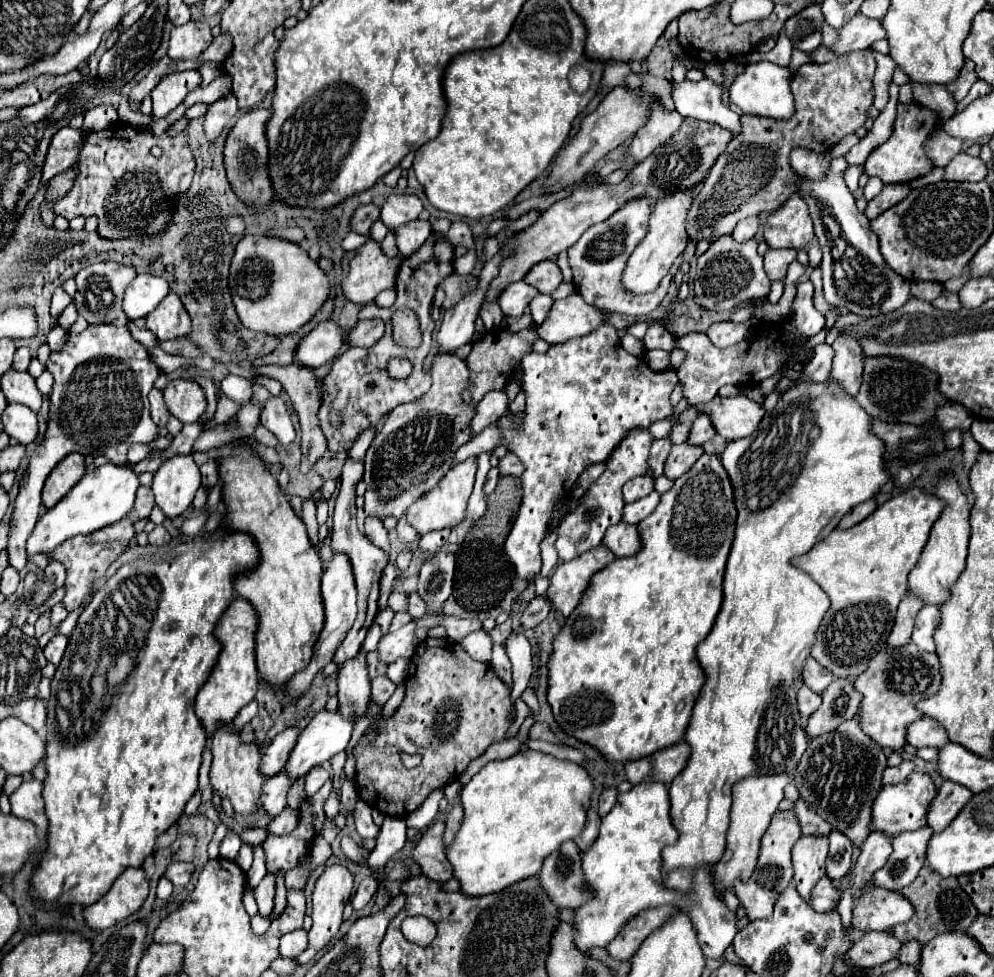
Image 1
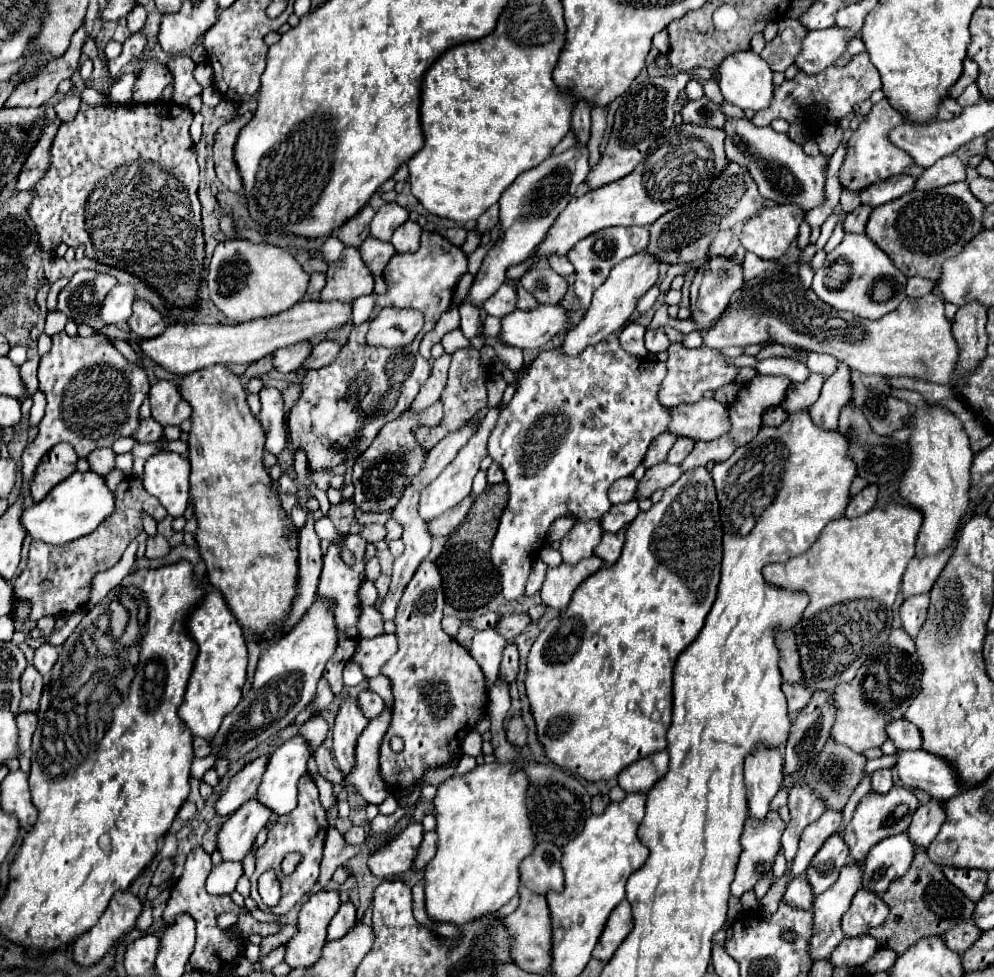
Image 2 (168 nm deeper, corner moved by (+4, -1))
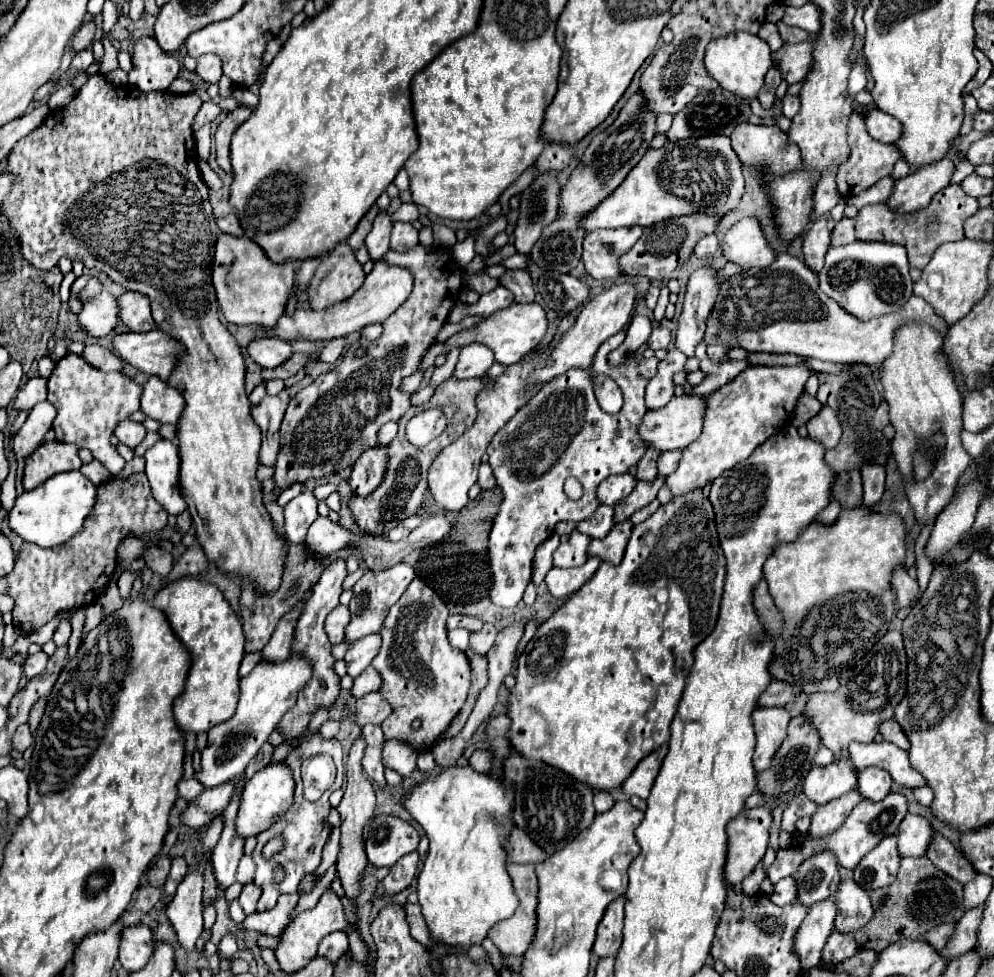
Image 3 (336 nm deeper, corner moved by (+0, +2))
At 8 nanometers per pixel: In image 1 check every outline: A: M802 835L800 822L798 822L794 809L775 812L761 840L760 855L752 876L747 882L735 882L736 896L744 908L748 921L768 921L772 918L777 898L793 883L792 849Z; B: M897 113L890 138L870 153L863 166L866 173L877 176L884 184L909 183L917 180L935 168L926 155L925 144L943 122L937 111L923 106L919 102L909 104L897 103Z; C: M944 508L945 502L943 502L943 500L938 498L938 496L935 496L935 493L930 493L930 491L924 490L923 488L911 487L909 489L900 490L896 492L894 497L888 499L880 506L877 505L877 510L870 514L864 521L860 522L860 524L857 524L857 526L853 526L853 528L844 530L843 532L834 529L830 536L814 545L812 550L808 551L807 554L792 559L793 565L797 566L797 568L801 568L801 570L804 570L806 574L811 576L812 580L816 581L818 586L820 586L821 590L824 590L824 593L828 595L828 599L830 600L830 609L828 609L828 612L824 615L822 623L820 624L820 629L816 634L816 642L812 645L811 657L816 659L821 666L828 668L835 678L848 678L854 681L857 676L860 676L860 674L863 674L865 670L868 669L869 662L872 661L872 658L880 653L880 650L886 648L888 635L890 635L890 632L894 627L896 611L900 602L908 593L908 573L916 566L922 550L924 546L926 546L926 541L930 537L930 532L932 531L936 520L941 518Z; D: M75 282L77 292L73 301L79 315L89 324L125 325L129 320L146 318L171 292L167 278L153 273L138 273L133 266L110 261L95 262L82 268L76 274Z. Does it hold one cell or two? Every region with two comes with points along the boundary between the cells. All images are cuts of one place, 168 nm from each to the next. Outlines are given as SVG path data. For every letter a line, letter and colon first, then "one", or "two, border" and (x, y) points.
A: one
B: one
C: one
D: two, border (138, 273), (123, 293), (122, 309), (129, 319)

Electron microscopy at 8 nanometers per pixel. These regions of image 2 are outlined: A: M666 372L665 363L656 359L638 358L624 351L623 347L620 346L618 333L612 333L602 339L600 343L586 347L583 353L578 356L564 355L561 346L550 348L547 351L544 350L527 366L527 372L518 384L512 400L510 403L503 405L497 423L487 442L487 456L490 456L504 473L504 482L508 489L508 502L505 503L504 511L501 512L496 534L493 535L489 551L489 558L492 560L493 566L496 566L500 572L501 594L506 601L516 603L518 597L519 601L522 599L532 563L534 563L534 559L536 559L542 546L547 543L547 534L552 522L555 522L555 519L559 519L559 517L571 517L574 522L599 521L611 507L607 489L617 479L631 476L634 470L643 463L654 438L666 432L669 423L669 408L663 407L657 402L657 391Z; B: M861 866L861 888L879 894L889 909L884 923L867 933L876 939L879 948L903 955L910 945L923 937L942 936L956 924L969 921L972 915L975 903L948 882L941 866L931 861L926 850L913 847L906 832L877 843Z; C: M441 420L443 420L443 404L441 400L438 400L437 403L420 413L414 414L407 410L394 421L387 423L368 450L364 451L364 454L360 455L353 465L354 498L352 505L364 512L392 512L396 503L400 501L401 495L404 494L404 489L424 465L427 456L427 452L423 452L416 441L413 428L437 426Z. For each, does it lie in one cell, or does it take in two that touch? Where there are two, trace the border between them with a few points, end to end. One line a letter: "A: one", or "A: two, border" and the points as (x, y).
A: one
B: two, border (916, 849), (905, 872), (879, 894)
C: one

